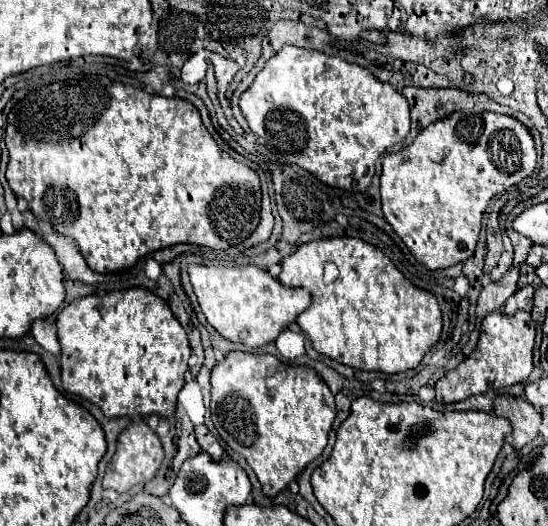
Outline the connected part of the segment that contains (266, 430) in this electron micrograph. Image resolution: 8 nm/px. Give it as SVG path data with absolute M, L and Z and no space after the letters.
M229 352L211 372L211 420L219 436L241 454L257 474L267 496L279 494L297 474L315 460L327 446L327 436L337 416L335 400L329 386L313 372L289 366L271 354Z

